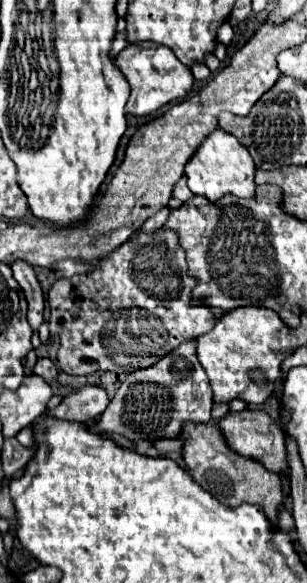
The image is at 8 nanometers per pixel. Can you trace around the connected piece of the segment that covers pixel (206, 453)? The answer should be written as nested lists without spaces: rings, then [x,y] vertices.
[[[185,423],[181,429],[183,437],[183,459],[191,471],[193,481],[205,487],[213,497],[225,497],[231,505],[241,503],[259,503],[265,509],[265,515],[271,523],[277,523],[277,507],[283,505],[283,491],[281,479],[277,473],[271,473],[263,467],[263,463],[243,457],[235,453],[229,445],[225,435],[221,433],[219,425],[215,423]]]

